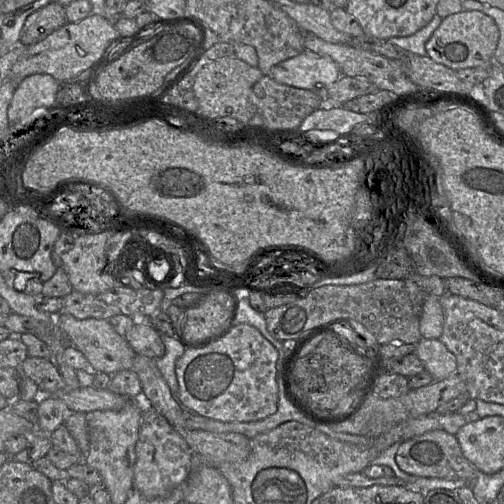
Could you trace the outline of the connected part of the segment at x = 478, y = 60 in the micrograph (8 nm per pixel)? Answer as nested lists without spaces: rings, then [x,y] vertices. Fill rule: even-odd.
[[[463,10],[444,18],[425,45],[427,55],[436,63],[454,71],[489,67],[499,41],[499,29],[488,15],[475,10]]]

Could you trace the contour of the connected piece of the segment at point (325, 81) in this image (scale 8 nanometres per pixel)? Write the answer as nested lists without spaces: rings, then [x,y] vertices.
[[[304,50],[273,66],[268,76],[281,84],[323,92],[342,75],[331,58]]]

